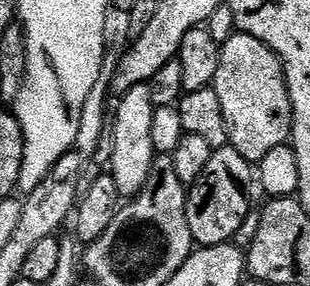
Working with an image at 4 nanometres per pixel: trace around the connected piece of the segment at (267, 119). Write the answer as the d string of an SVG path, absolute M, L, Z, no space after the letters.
M235 31L234 35L228 38L228 42L220 45L216 78L212 87L220 98L220 110L224 110L224 122L230 139L229 147L235 148L245 160L260 161L264 154L268 154L268 150L276 150L276 146L289 141L292 106L286 89L286 75L280 58L267 44L252 38L247 32Z

